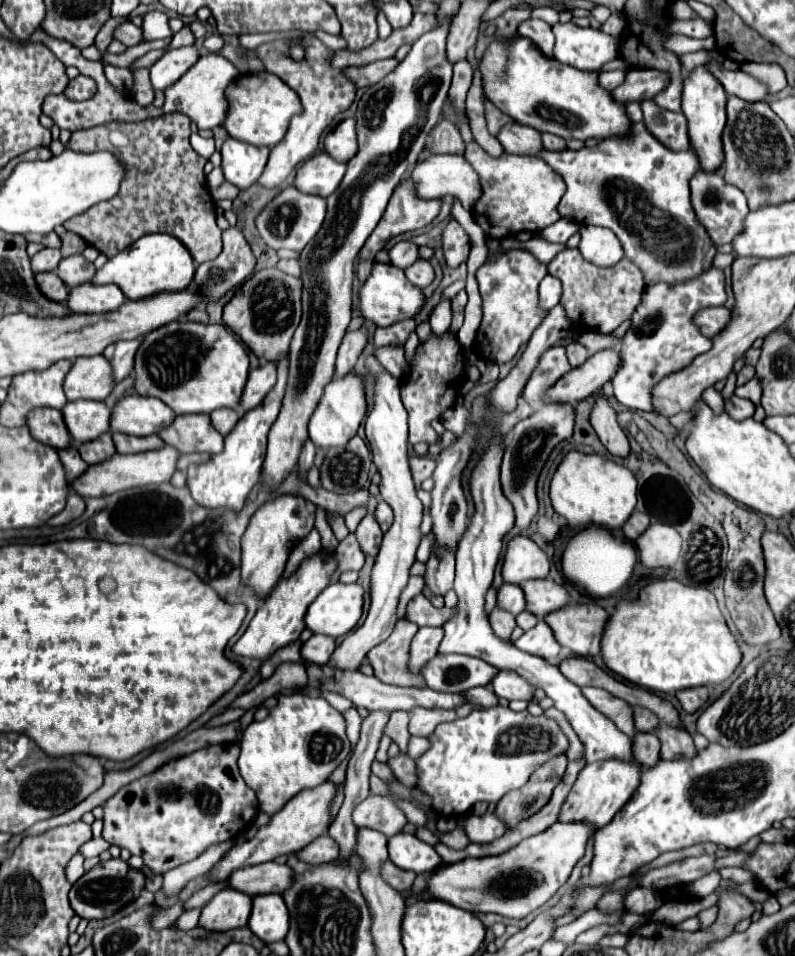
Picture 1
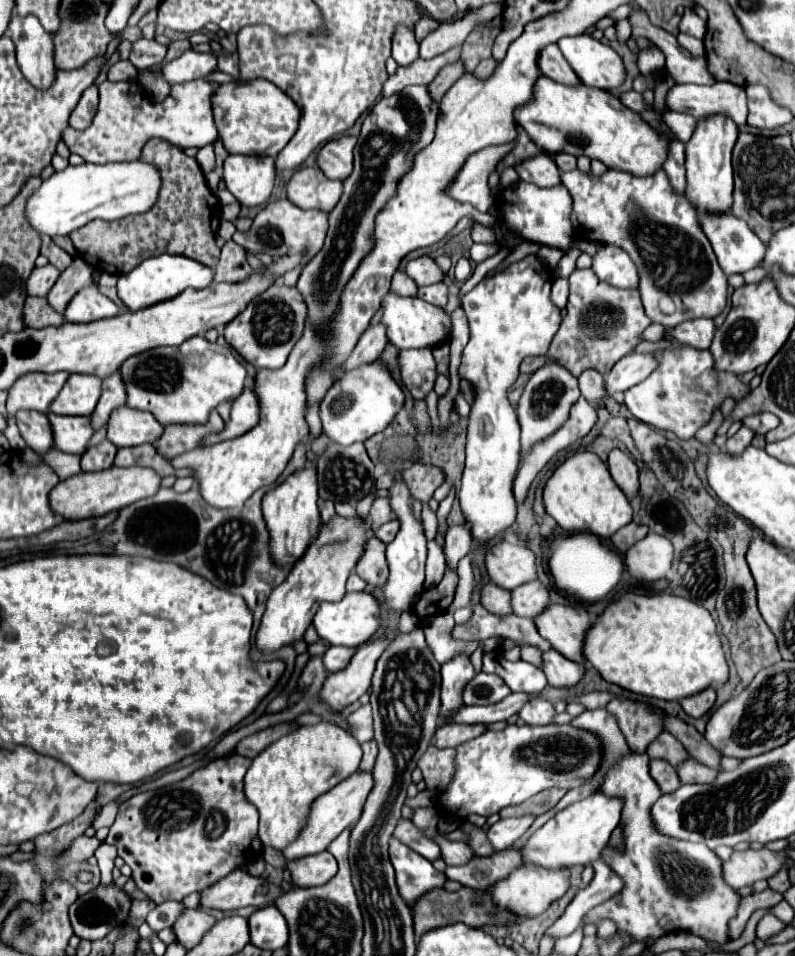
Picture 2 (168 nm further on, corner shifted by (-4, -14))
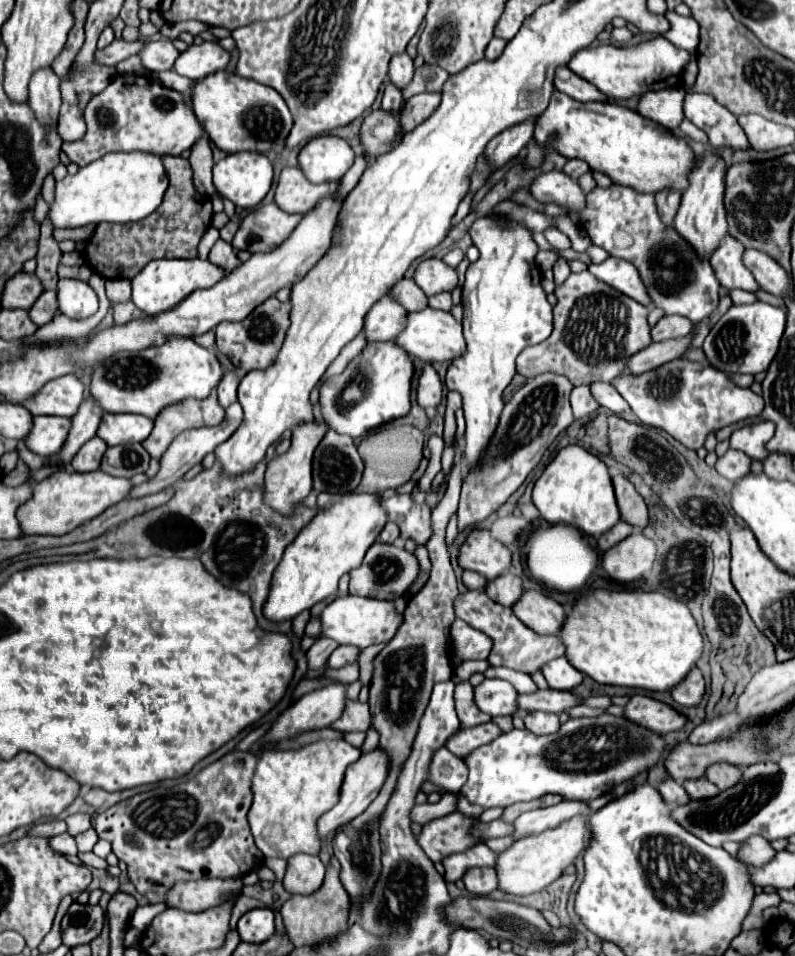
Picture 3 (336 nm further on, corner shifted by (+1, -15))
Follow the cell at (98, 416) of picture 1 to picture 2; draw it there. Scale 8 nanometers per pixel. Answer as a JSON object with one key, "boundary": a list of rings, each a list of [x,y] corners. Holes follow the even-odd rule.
{"boundary":[[[49,413],[49,421],[53,427],[53,441],[59,451],[83,455],[95,429],[89,423],[89,417],[67,417]]]}

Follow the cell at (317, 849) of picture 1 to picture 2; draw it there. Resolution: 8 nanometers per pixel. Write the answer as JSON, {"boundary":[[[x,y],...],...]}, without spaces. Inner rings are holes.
{"boundary":[[[329,851],[301,857],[287,863],[287,869],[291,871],[291,879],[297,887],[313,887],[313,885],[325,885],[331,877],[337,873],[337,861]]]}

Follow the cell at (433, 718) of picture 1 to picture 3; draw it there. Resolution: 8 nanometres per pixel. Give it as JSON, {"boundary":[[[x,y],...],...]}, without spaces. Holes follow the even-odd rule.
{"boundary":[[[488,722],[488,724],[480,724],[480,726],[474,726],[474,728],[464,728],[464,730],[458,730],[446,744],[446,748],[458,756],[458,758],[466,758],[468,752],[474,752],[476,748],[488,744],[490,740],[494,740],[496,736],[500,736],[502,730],[494,724],[494,722]]]}

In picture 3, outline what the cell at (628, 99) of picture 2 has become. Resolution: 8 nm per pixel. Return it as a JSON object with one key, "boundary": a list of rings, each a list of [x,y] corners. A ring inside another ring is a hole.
{"boundary":[[[684,88],[646,92],[640,98],[638,114],[654,120],[656,124],[660,124],[668,130],[676,130],[680,126],[680,122],[684,120],[684,112],[682,112],[684,96],[686,96]]]}

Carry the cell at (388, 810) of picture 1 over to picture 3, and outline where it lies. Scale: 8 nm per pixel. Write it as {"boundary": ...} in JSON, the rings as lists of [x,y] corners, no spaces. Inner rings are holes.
{"boundary":[[[454,810],[442,818],[428,822],[418,836],[418,844],[432,862],[442,862],[450,854],[466,852],[474,846],[474,842],[484,842],[484,838],[472,836],[472,826],[476,822],[478,818],[462,816],[462,812]]]}

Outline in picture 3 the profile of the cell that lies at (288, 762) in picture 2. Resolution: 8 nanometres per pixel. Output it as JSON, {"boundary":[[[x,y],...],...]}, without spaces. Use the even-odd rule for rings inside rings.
{"boundary":[[[320,740],[300,750],[268,750],[256,764],[252,780],[254,802],[248,812],[248,822],[256,846],[264,856],[292,858],[298,852],[320,854],[318,818],[336,806],[346,768],[360,758],[360,750],[346,740]]]}

